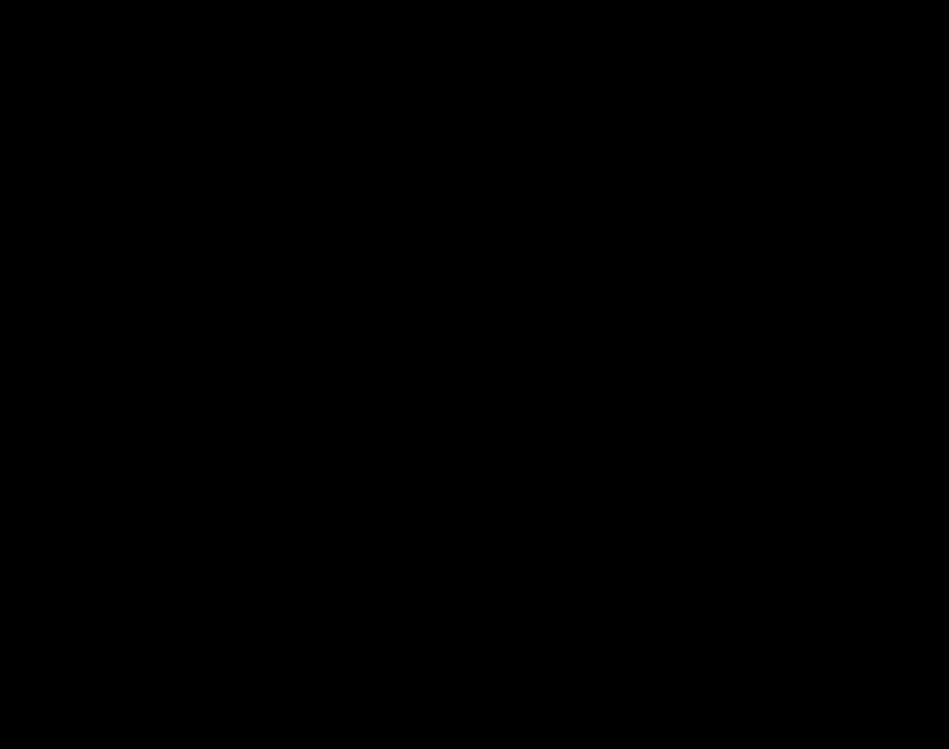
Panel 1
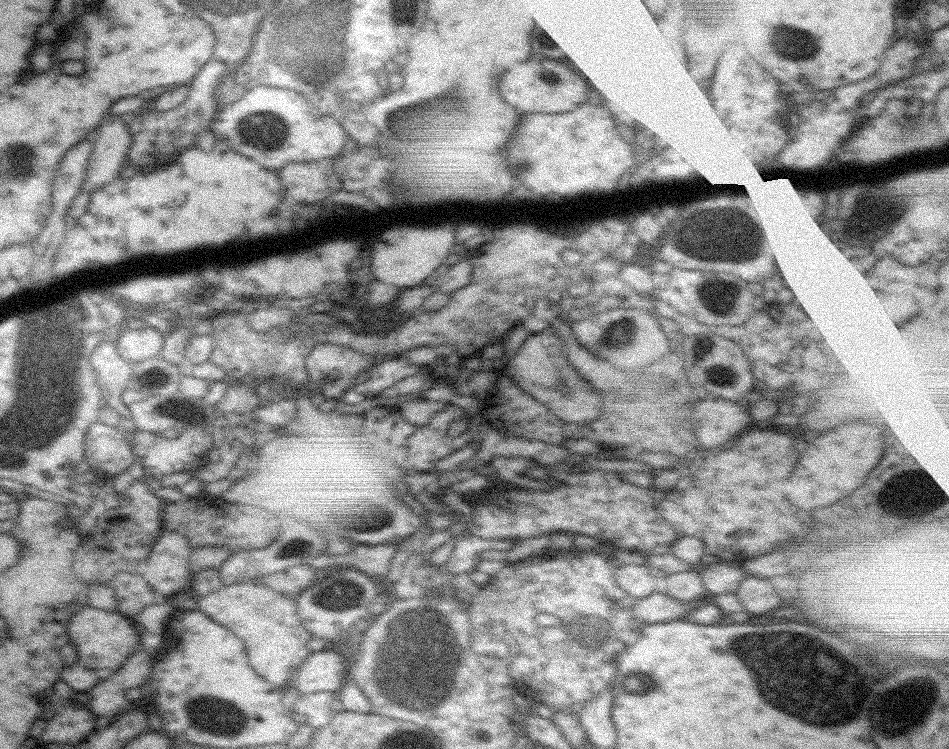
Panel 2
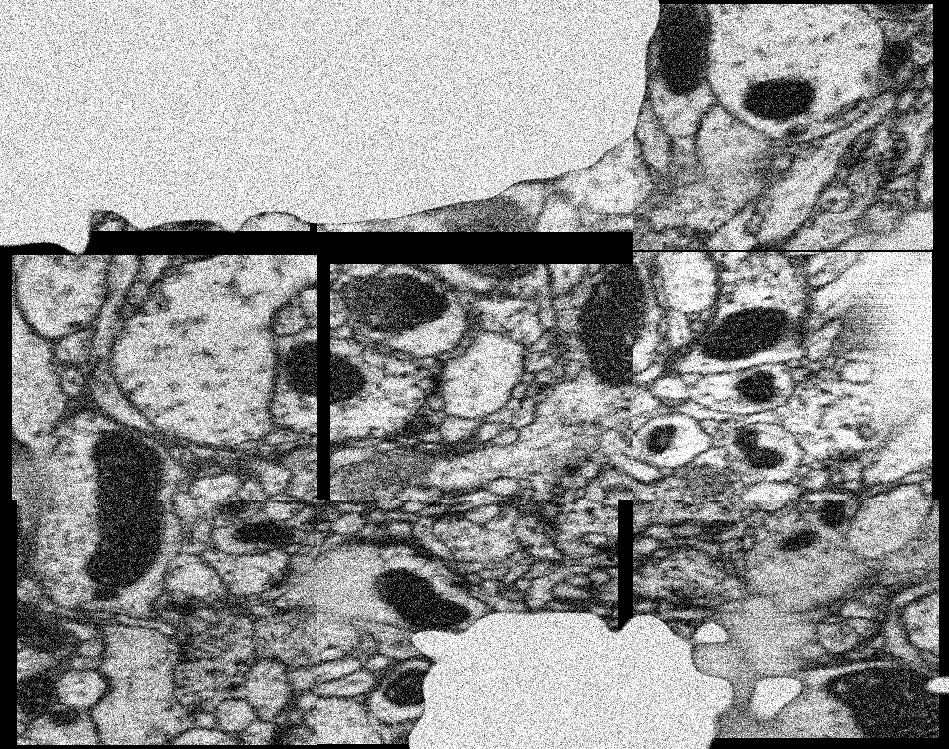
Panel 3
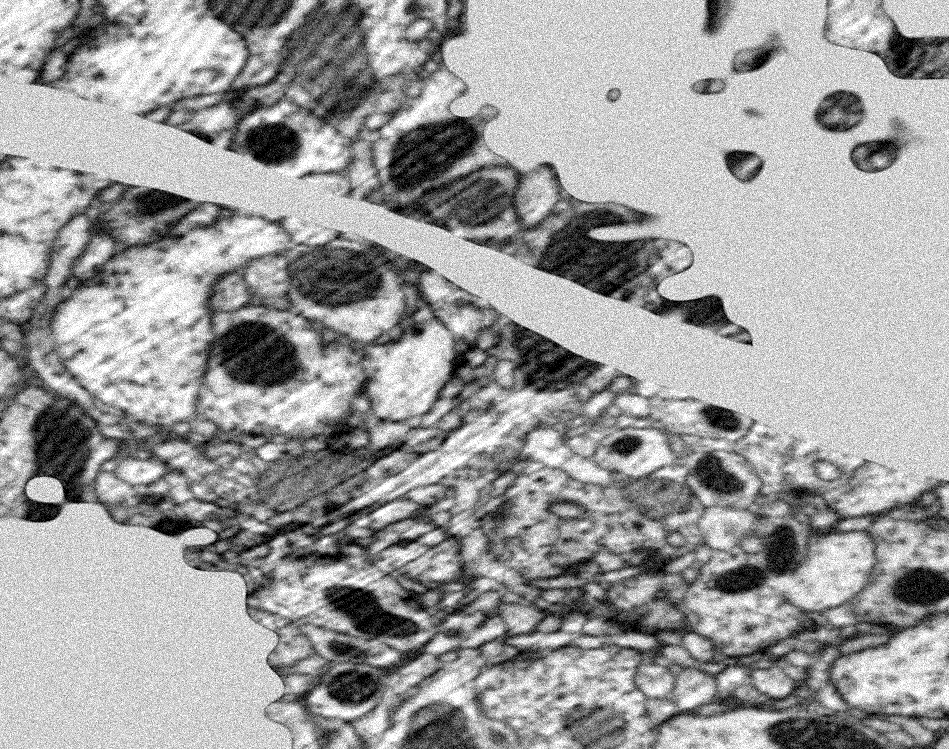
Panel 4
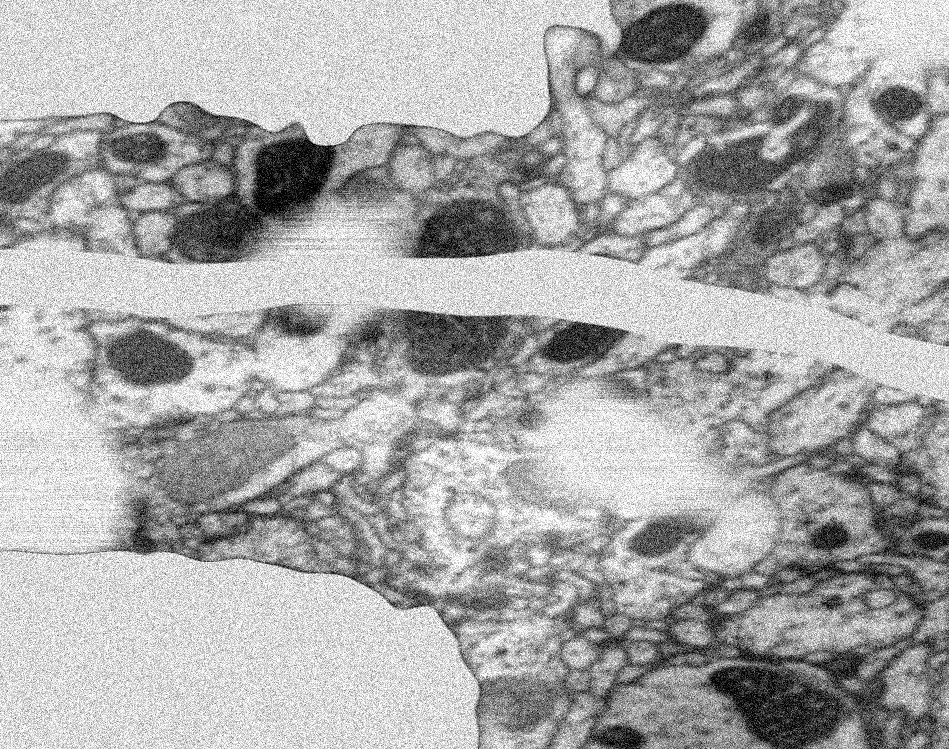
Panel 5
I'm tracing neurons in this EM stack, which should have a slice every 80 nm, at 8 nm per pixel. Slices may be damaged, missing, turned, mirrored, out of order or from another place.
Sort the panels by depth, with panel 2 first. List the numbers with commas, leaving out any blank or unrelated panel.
2, 3, 4, 5

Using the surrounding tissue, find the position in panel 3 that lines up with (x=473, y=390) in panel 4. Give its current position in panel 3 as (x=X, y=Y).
(x=537, y=392)

